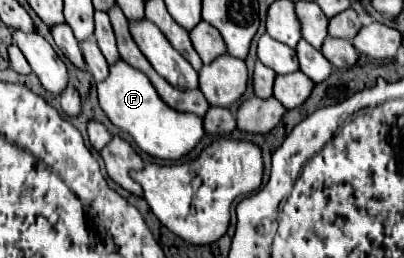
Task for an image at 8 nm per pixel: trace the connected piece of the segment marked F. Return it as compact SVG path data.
M121 58L109 66L109 78L97 84L97 96L99 106L107 118L127 132L149 156L161 160L179 160L195 148L205 132L201 118L195 118L195 114L179 114L179 110L171 110L171 106L167 106L159 94L155 94L149 78L139 74L139 70L133 70L133 66L127 66L127 62Z

